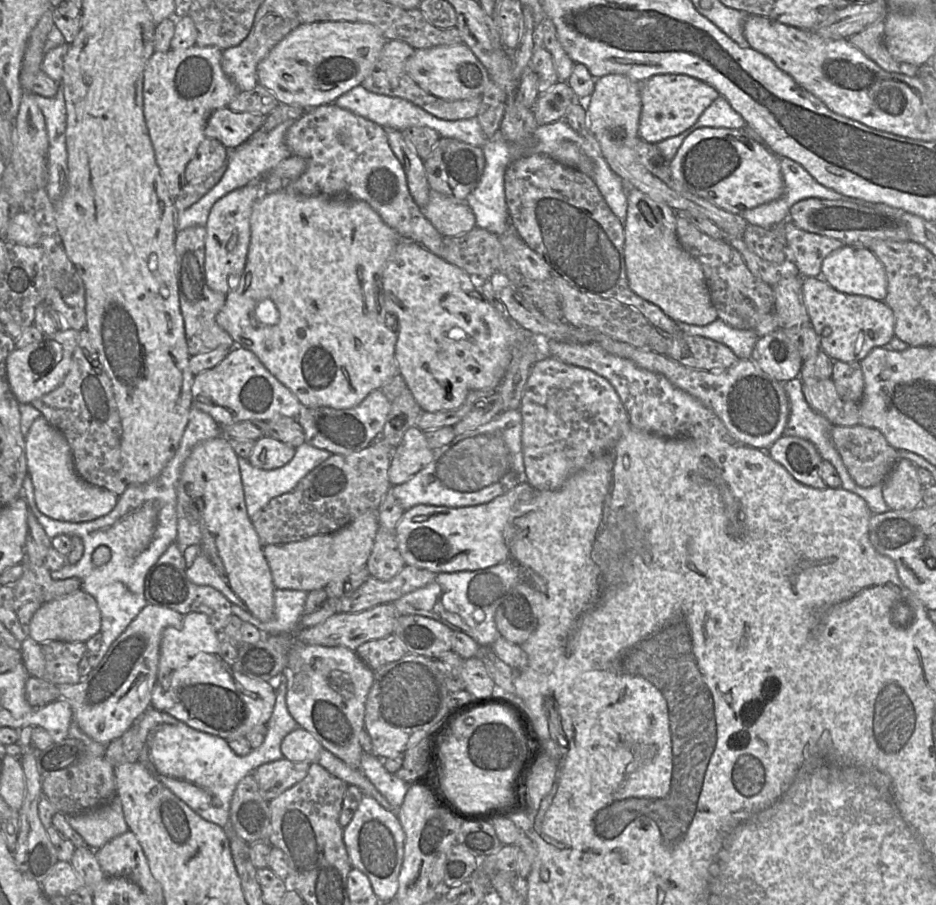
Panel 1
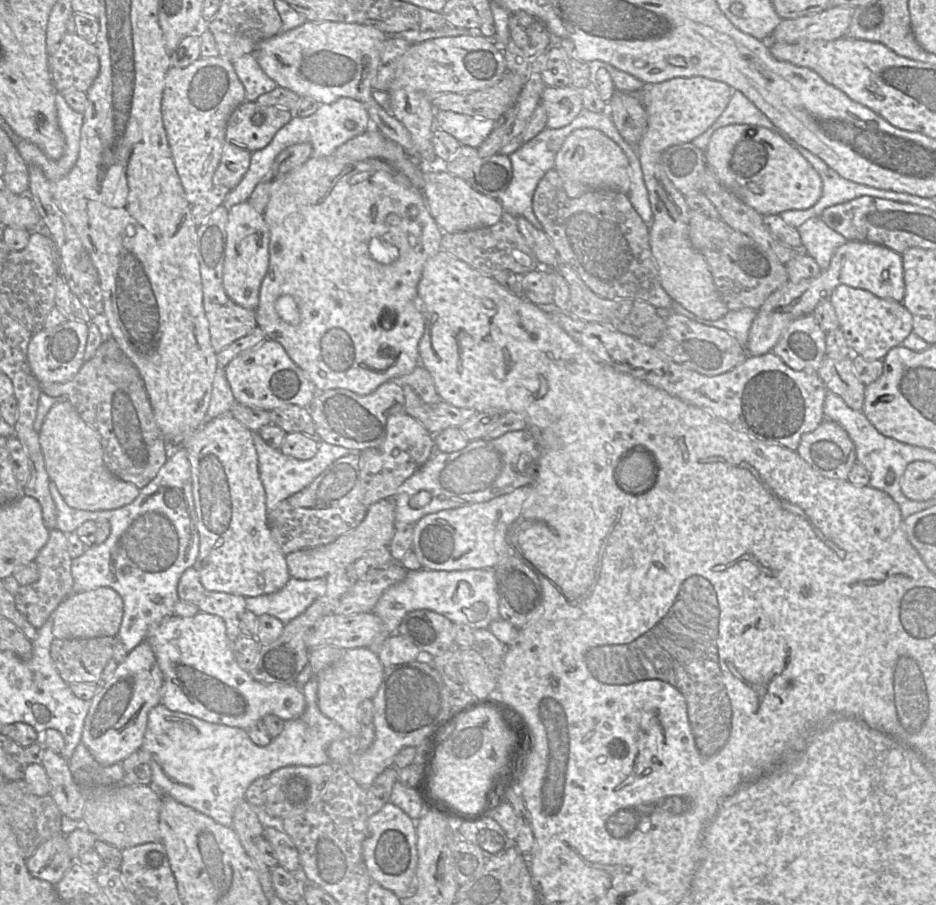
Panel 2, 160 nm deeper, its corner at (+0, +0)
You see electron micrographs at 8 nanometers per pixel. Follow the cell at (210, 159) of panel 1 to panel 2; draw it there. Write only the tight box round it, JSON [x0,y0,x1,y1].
[213,142,252,190]

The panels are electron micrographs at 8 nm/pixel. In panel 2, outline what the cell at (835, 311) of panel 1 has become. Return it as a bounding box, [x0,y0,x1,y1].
[829,285,912,360]

